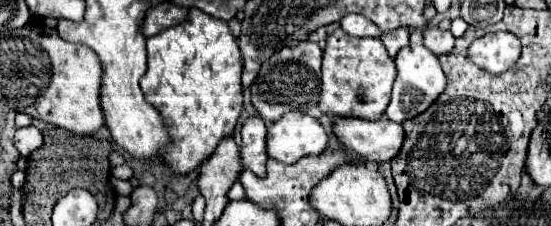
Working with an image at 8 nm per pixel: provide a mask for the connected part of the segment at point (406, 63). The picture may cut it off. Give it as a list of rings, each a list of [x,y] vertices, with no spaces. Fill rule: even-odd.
[[[409,44],[409,46],[401,48],[397,52],[395,64],[397,64],[399,74],[393,84],[393,96],[385,110],[385,116],[393,122],[405,122],[405,120],[415,118],[417,114],[425,112],[435,102],[435,98],[445,90],[447,78],[445,78],[445,72],[443,72],[437,56],[431,50],[427,50],[425,46]]]

